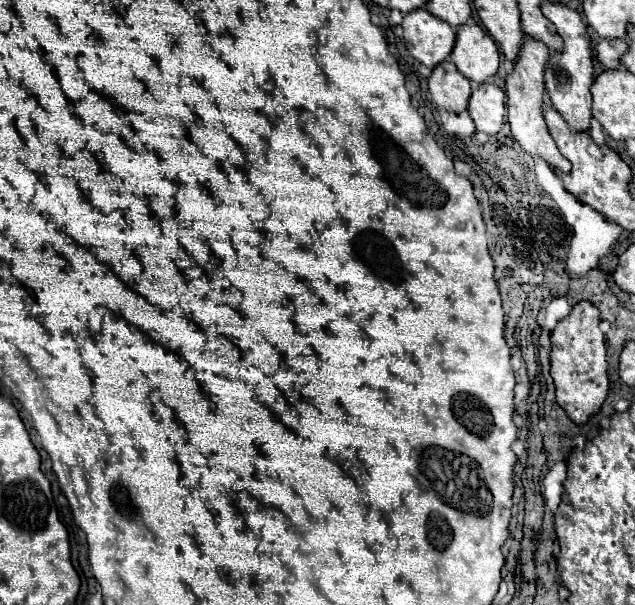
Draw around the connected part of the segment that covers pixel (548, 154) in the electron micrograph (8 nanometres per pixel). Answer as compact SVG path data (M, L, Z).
M526 37L520 59L514 63L512 75L506 79L506 93L508 93L508 123L512 129L512 137L518 141L518 145L532 157L540 157L546 161L552 169L558 169L562 173L570 173L570 163L560 155L554 139L548 133L546 121L544 121L544 105L548 103L548 93L544 87L544 69L548 63L548 49L542 43L536 43L534 39Z

